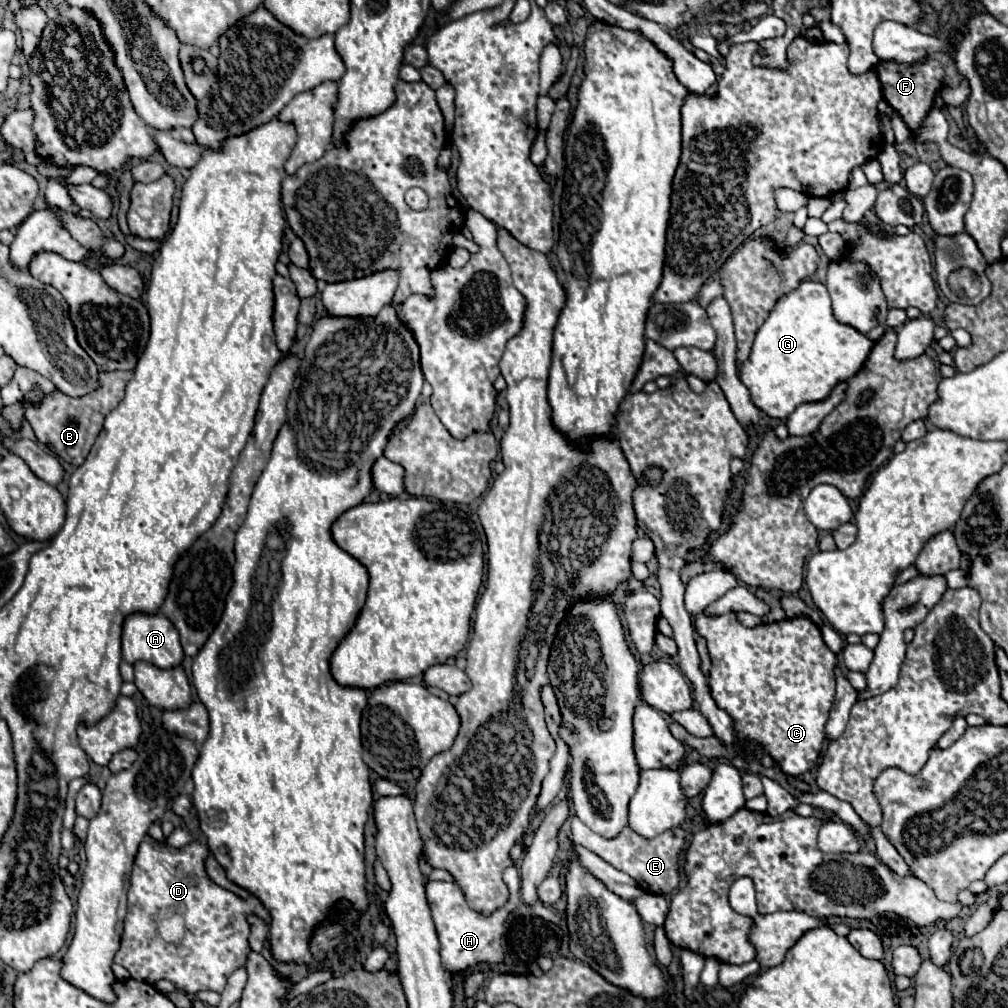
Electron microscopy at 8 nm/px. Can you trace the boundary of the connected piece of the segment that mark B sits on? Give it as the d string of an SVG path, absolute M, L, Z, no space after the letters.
M102 372L100 374L102 388L82 398L66 398L66 394L56 390L54 394L48 394L38 408L28 408L26 420L30 422L40 444L48 446L52 454L56 454L58 458L74 466L80 466L86 460L86 454L90 452L94 440L102 430L102 422L106 414L110 414L110 410L114 410L122 402L124 388L130 382L130 378L132 372Z

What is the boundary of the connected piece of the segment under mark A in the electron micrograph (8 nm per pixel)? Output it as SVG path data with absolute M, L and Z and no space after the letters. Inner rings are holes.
M132 614L126 618L124 622L124 632L122 632L122 658L128 664L134 662L150 662L156 668L168 670L168 668L176 668L180 666L184 652L178 640L178 630L174 628L174 624L162 616L162 614L154 614L154 616L146 616L146 614Z

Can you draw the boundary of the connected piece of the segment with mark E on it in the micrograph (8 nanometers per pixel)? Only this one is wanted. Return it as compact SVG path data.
M576 816L572 818L572 842L578 842L582 846L586 846L588 850L592 850L594 854L598 854L602 860L606 860L608 864L612 864L614 868L626 872L628 876L632 876L636 880L636 884L644 890L644 892L652 892L652 894L672 894L678 884L680 884L680 866L678 866L678 856L684 850L684 842L686 842L686 832L678 826L678 828L670 828L666 832L662 832L658 838L642 838L638 834L634 834L634 830L630 830L628 826L622 830L622 834L618 834L618 838L602 838L598 834L594 834L586 824L582 824Z

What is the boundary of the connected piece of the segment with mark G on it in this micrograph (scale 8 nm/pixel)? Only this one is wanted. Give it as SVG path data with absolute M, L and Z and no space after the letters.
M804 280L796 290L776 302L766 322L758 328L750 358L740 366L740 380L750 390L750 400L756 408L772 418L786 420L802 402L818 402L826 398L838 382L852 378L864 366L872 346L874 342L866 334L834 318L830 308L830 296L824 284Z

